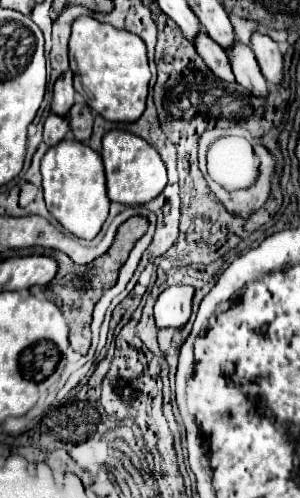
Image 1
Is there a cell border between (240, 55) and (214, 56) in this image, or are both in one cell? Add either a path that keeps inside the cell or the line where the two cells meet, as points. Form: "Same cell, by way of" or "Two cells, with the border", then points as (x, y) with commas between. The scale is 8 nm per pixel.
Two cells, with the border (226, 49), (226, 55), (228, 56), (230, 67), (232, 68), (232, 73), (235, 77), (235, 82)

